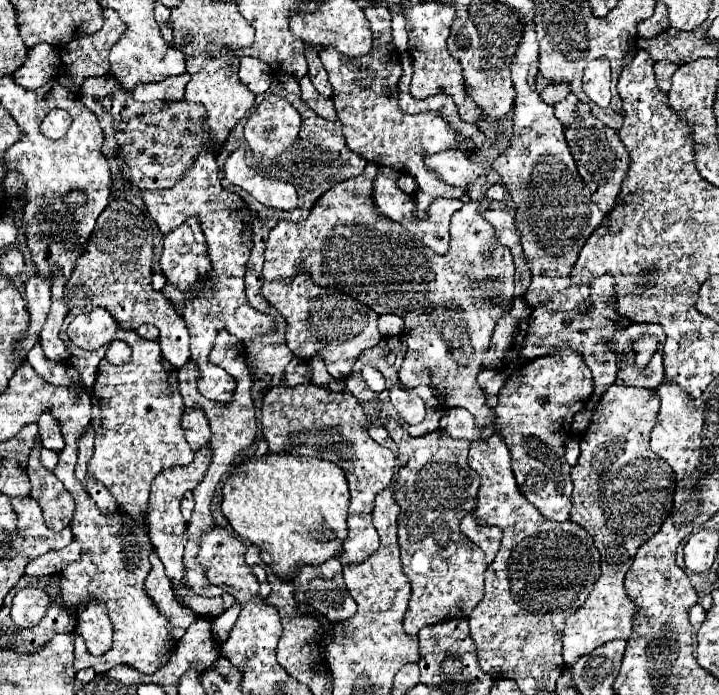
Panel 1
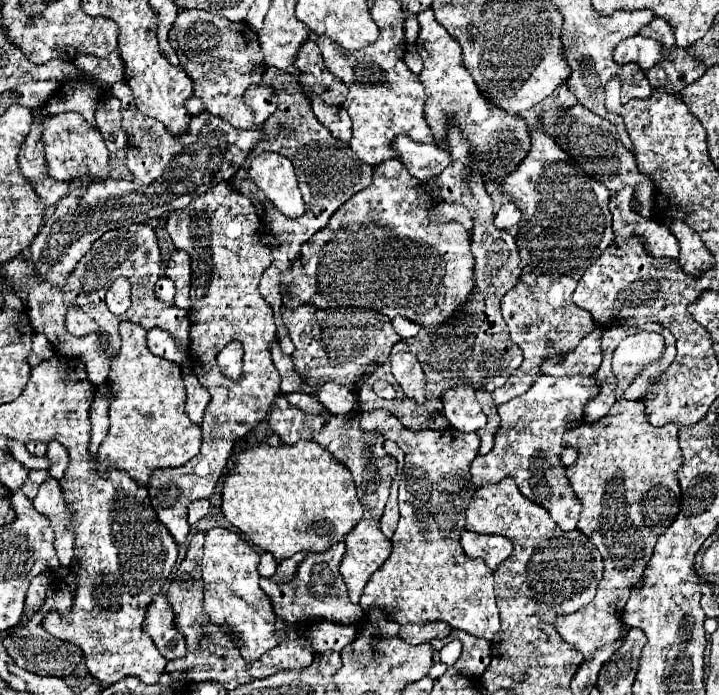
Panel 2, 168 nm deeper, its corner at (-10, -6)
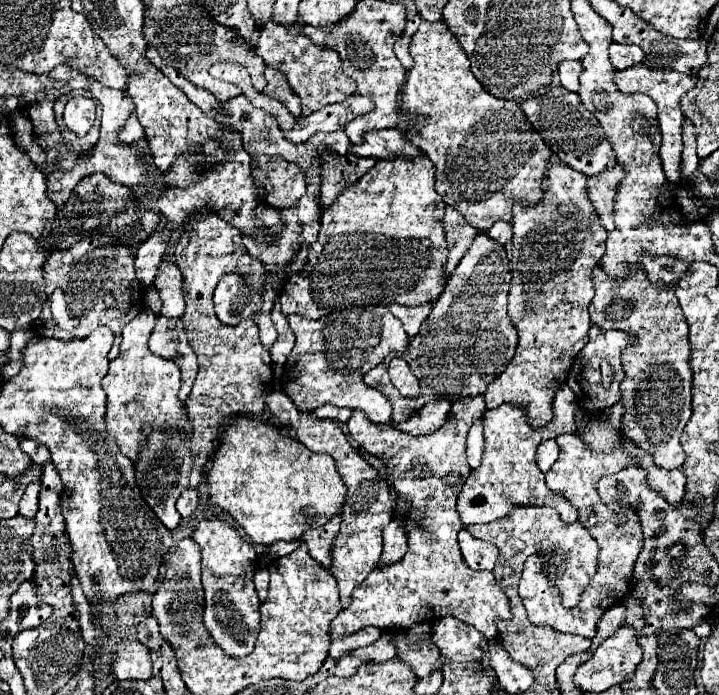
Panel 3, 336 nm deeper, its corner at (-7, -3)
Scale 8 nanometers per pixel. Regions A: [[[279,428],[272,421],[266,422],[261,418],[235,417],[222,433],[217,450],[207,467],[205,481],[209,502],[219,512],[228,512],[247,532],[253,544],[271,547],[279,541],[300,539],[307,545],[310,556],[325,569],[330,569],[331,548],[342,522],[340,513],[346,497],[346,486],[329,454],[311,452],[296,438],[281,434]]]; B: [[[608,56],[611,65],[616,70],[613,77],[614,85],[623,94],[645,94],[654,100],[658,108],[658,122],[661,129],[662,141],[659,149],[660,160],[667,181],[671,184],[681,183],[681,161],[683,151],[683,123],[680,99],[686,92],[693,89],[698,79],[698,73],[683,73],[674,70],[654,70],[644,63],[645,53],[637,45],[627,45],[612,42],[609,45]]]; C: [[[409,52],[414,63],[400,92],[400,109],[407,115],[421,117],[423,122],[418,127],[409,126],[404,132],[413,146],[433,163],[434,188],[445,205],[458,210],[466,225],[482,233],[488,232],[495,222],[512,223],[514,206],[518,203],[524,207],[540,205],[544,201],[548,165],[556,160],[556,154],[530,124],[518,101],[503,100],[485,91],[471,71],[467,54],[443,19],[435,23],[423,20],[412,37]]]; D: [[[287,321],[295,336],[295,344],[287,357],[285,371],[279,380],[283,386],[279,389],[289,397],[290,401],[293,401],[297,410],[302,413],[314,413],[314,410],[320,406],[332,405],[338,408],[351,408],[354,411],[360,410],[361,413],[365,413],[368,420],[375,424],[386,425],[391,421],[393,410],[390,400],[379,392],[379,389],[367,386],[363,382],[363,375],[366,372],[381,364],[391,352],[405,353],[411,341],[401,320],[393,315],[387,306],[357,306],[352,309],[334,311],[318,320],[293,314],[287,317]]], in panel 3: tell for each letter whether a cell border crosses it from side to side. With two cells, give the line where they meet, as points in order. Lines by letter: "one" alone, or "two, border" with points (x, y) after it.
A: two, border (339, 514), (335, 513), (322, 525), (310, 526), (300, 536), (300, 539)
B: two, border (643, 63), (640, 62), (616, 71)
C: one
D: one

